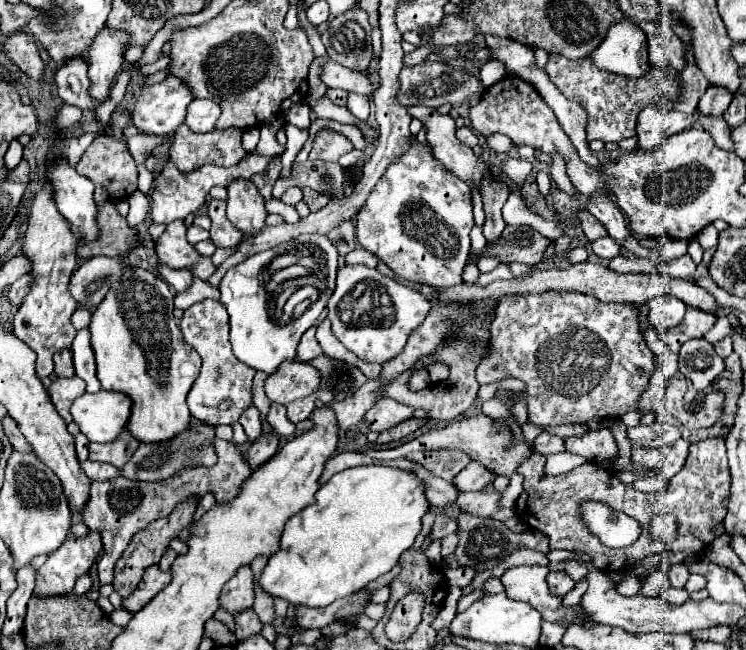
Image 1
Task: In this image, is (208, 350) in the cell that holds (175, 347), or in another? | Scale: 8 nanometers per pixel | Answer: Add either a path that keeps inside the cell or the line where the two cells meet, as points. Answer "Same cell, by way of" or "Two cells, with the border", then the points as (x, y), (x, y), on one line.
Two cells, with the border (179, 320), (185, 342), (190, 344), (202, 358), (199, 377), (195, 380), (191, 390), (189, 390), (186, 399), (192, 417)

